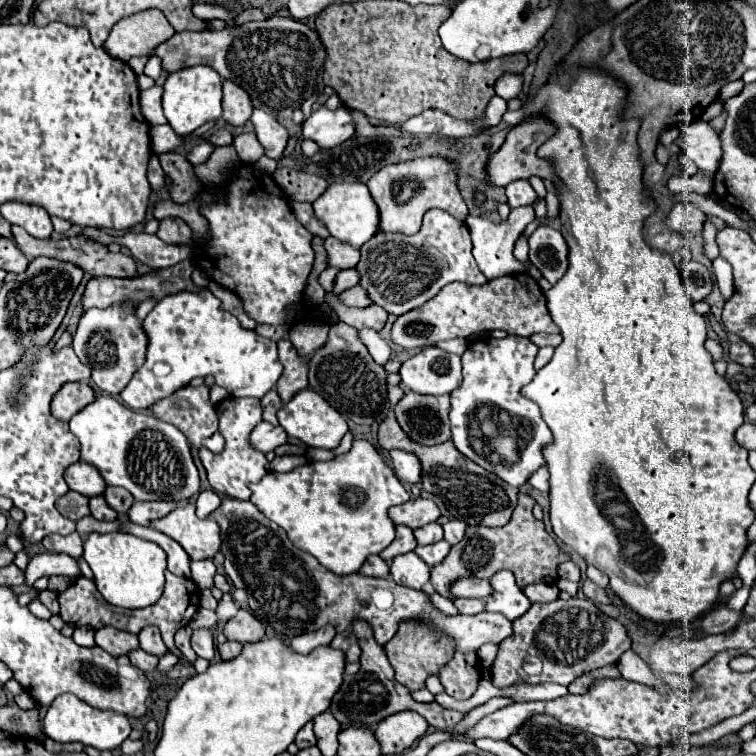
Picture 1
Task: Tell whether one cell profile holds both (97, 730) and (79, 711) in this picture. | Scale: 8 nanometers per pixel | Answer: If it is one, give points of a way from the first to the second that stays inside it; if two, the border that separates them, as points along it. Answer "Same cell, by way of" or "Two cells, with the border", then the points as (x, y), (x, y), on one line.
Same cell, by way of (92, 727), (82, 722)

